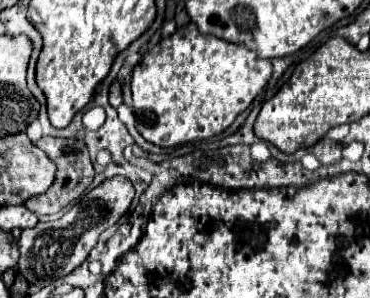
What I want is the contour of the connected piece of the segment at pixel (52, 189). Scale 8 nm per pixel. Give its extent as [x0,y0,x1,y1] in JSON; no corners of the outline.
[25,138,95,216]

